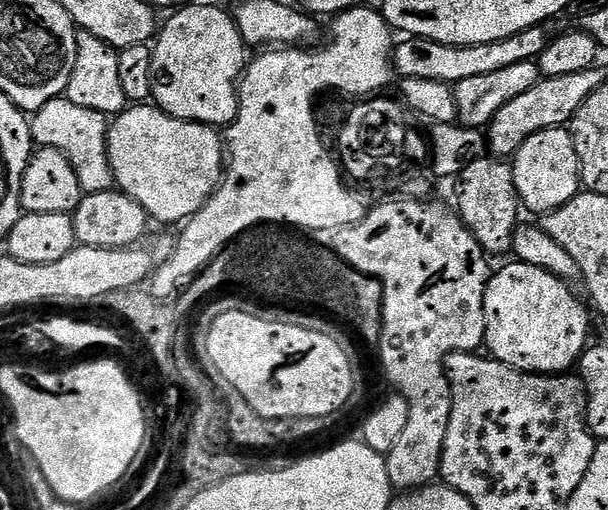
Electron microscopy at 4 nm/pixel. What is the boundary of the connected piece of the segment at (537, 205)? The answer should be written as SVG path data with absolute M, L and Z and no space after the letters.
M565 127L543 129L527 141L512 156L511 166L515 177L517 198L529 211L554 211L571 201L582 190L581 166L575 153L575 141Z

